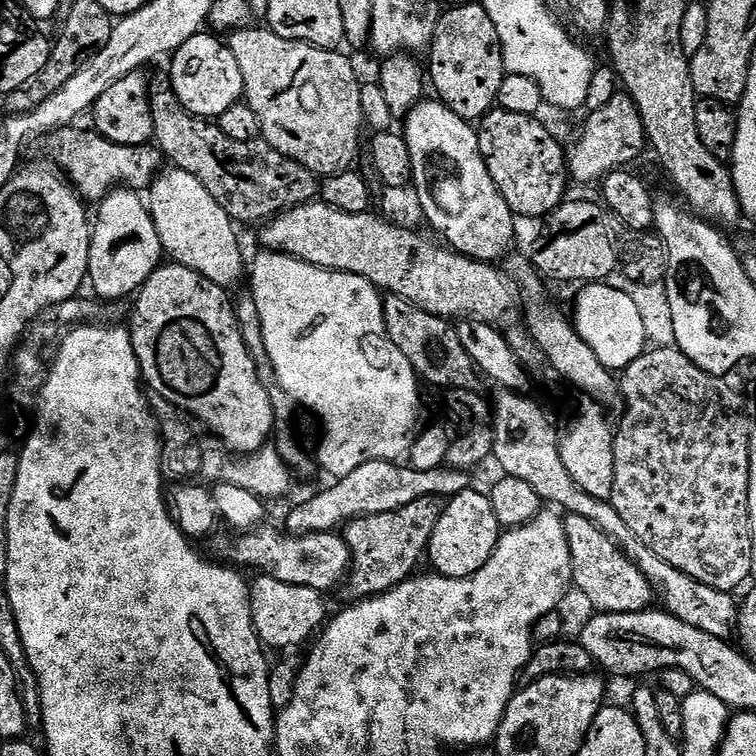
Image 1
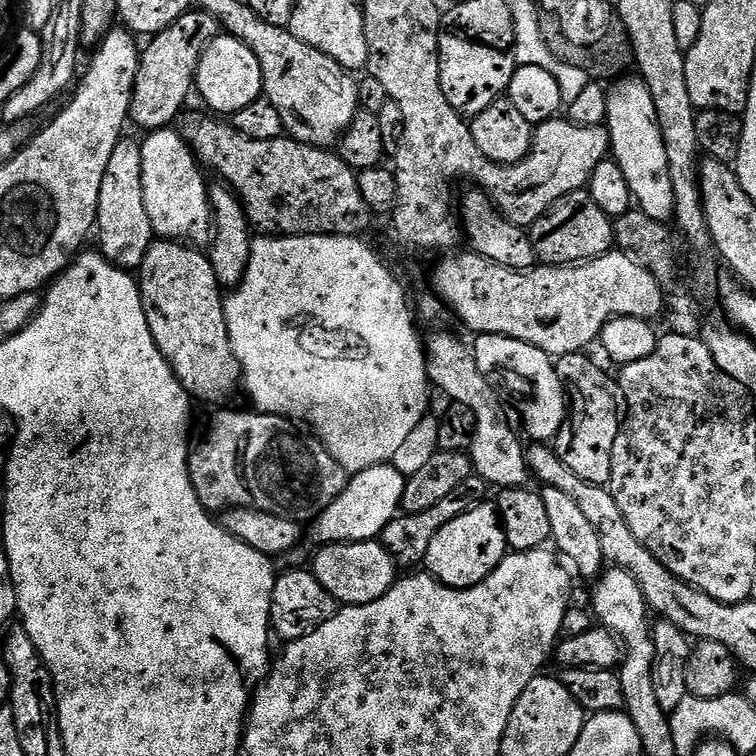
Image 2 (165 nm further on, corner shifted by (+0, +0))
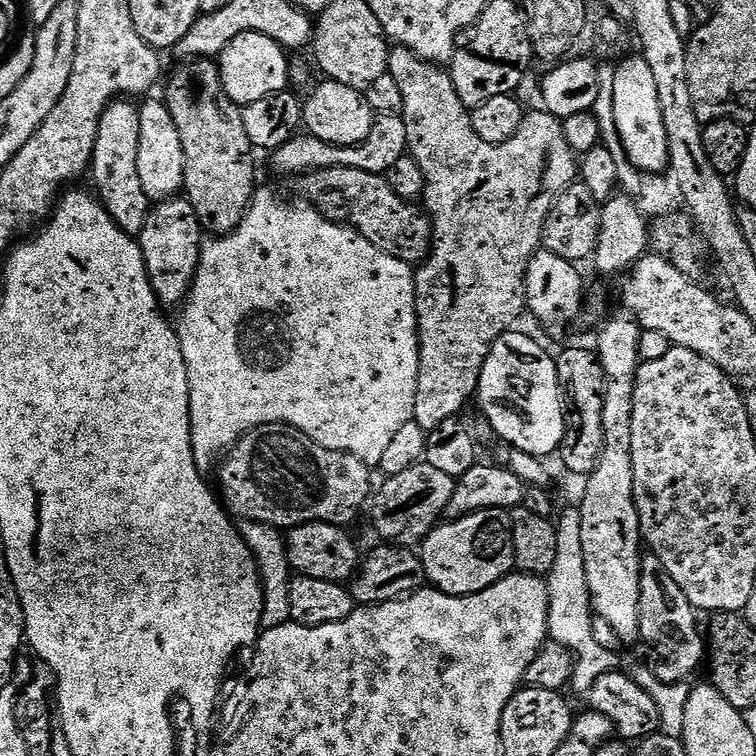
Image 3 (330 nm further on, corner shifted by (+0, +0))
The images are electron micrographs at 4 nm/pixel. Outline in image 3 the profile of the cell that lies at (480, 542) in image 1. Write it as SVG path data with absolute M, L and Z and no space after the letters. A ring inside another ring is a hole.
M482 510L441 523L424 539L422 559L431 587L448 596L478 594L516 568L511 515L502 510Z

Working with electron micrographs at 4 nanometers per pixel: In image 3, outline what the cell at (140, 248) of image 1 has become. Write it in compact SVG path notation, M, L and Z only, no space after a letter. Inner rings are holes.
M121 98L112 101L112 105L102 114L102 122L98 122L98 138L94 142L90 177L96 183L95 195L110 214L110 218L126 235L139 237L142 226L146 226L146 218L150 201L146 190L142 190L142 181L138 179L138 126L140 125L139 107L131 99Z

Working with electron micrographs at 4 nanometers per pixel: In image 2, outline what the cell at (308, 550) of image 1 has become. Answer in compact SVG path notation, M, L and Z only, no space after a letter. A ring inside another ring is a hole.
M381 541L321 545L310 570L337 603L342 606L368 605L389 592L398 579L398 565Z

